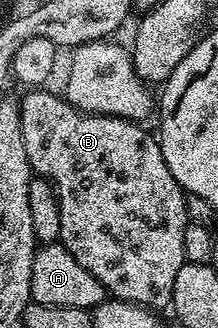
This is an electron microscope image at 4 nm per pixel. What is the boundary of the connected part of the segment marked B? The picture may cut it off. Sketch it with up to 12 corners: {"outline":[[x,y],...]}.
{"outline":[[20,96],[61,246],[168,308],[186,192],[140,122]]}

